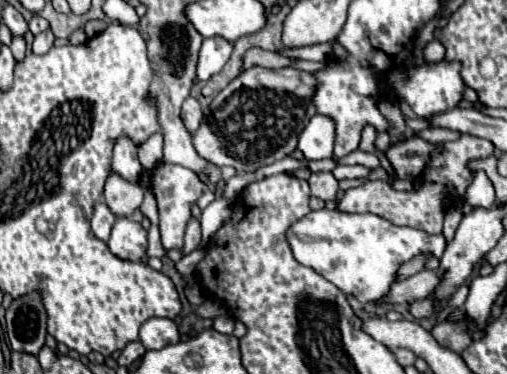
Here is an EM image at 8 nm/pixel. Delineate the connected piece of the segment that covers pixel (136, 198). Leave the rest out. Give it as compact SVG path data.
M110 170L104 188L104 200L116 216L130 216L142 204L142 198L144 190L138 182L130 184L130 180L122 180L122 176Z

